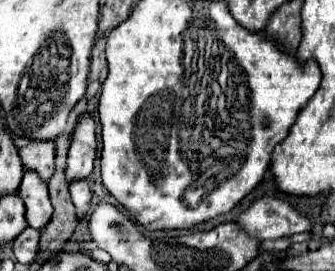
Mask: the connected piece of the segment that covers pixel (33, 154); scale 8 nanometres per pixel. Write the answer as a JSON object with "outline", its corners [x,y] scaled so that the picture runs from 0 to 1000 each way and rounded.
{"outline":[[[93,517],[57,554],[69,613],[116,635],[128,664],[146,664],[164,635],[164,524],[104,524]]]}

